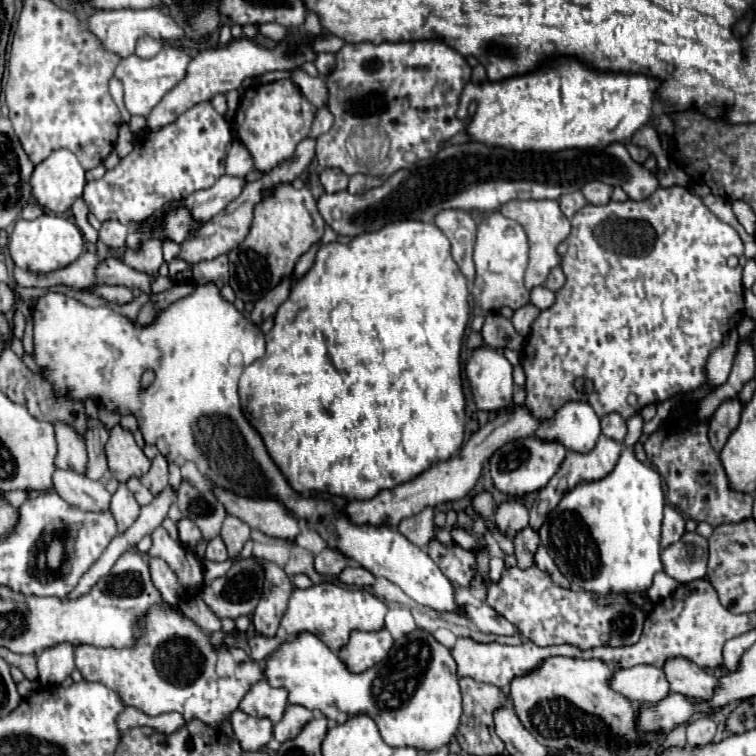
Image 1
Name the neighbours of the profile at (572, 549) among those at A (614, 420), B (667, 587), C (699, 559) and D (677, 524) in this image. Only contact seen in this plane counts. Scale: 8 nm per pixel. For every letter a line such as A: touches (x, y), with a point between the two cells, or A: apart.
A: touches (626, 431)
B: touches (652, 581)
C: touches (661, 559)
D: touches (661, 525)

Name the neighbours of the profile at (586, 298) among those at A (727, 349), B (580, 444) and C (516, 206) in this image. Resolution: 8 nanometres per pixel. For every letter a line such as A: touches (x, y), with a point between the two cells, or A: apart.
A: touches (711, 353)
B: touches (571, 401)
C: touches (562, 241)

